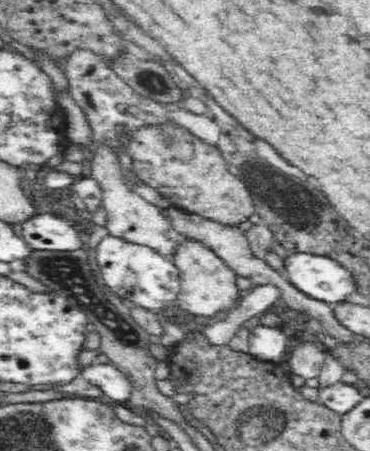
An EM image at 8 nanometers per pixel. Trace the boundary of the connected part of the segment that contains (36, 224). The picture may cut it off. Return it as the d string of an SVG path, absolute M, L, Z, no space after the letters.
M37 214L35 218L21 224L25 244L29 250L51 250L51 252L77 252L83 250L83 242L73 224L53 214Z

